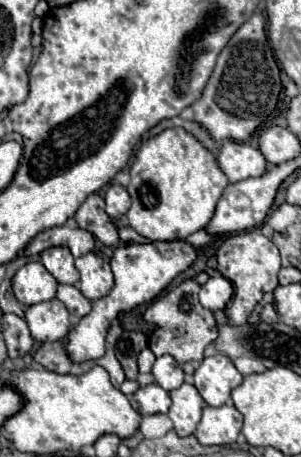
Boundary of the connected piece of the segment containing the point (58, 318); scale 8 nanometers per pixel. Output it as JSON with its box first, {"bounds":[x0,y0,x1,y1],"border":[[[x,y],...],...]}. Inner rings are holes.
{"bounds":[25,298,71,342],"border":[[[57,298],[39,302],[25,308],[25,320],[29,324],[31,336],[37,342],[57,342],[69,332],[71,318],[65,304]]]}

